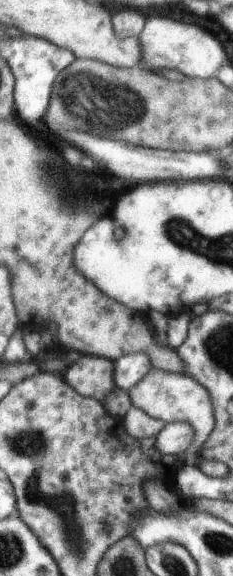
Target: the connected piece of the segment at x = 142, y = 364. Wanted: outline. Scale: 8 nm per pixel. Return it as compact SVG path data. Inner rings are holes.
M132 353L114 362L113 381L116 387L128 391L153 368L153 361L149 355Z

